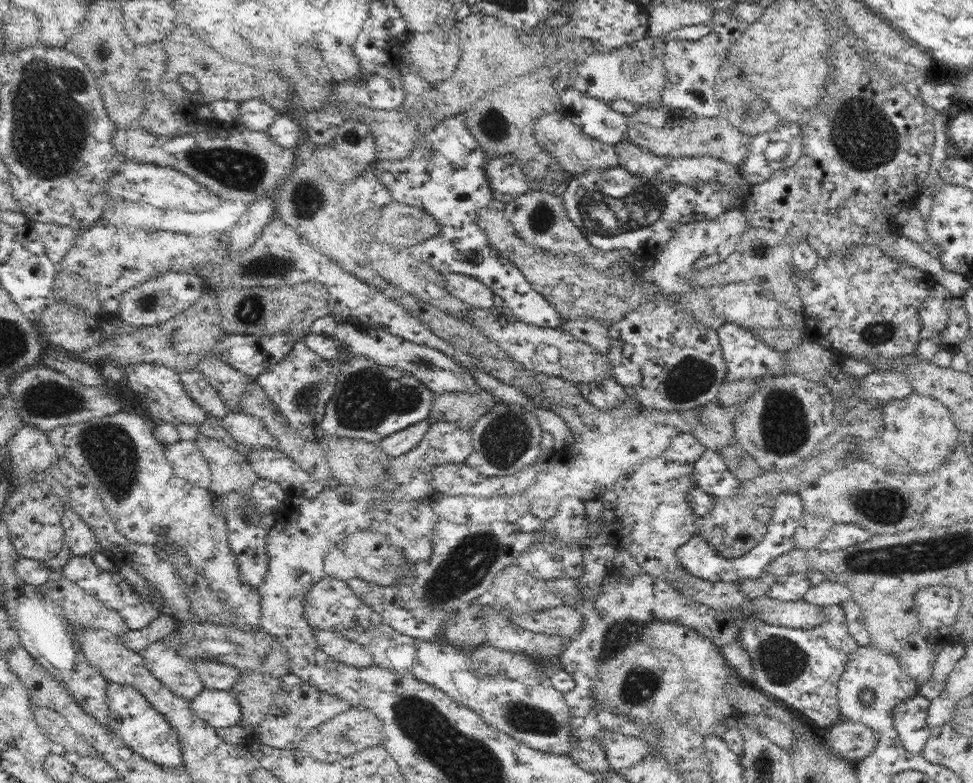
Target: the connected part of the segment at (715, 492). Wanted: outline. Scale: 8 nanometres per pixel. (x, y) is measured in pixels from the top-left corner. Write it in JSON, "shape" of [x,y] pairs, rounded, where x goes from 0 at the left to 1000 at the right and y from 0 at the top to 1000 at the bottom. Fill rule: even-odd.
{"shape":[[[728,573],[717,585],[713,595],[713,616],[729,633],[754,633],[758,631],[761,616],[736,576]]]}

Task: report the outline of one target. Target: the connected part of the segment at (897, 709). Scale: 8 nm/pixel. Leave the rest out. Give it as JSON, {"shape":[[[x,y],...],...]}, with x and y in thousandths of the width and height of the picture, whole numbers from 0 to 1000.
{"shape":[[[946,886],[923,895],[916,907],[919,930],[934,962],[946,962],[956,940],[953,907],[957,893]]]}

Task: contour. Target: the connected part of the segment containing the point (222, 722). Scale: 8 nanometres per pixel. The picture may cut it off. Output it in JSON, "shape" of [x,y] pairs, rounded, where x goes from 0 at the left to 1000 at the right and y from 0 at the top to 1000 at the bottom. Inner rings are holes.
{"shape":[[[208,880],[197,894],[198,908],[221,931],[248,923],[247,900],[236,881]]]}

